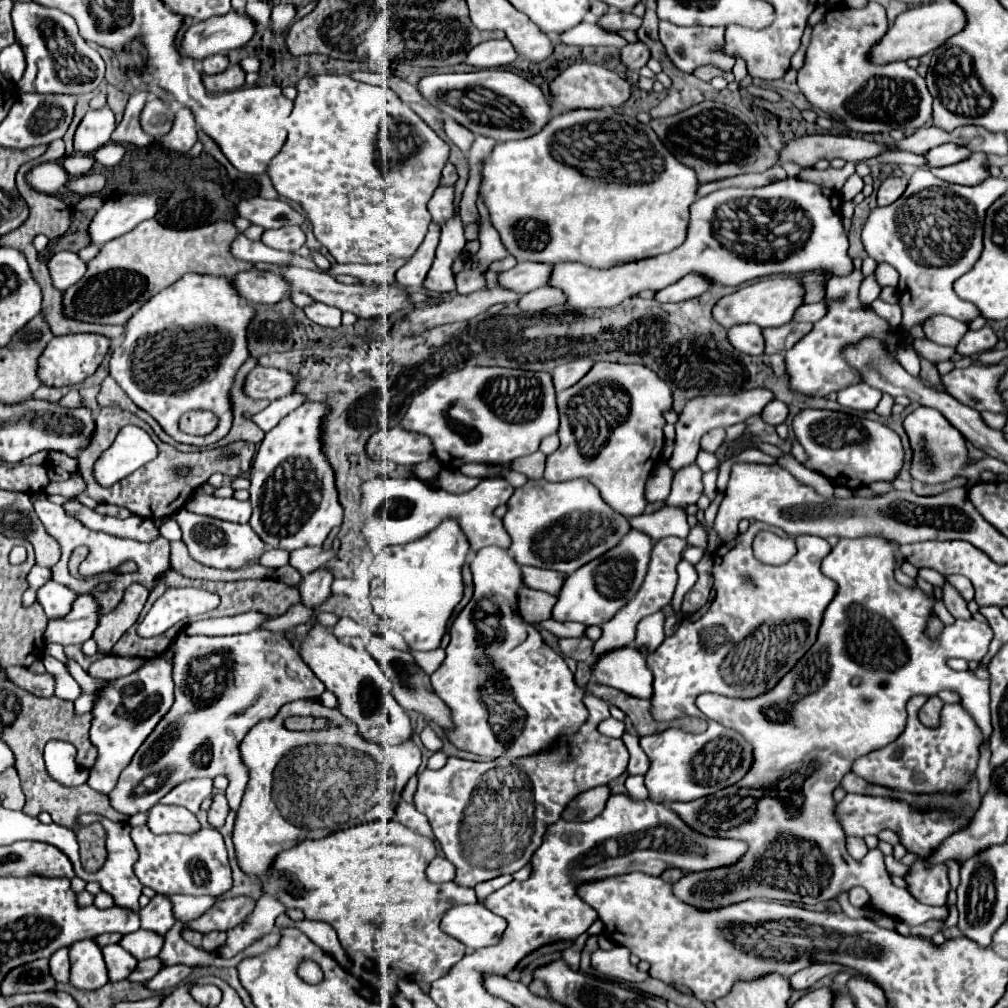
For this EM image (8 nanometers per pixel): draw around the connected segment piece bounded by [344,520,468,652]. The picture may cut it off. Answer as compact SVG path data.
M446 520L446 524L440 524L430 536L424 536L424 540L406 546L387 546L380 553L368 549L375 557L369 553L362 556L364 573L356 579L344 578L356 580L358 584L358 596L348 596L356 612L360 614L361 594L367 594L365 599L369 599L378 623L386 623L393 632L404 636L412 650L436 650L464 592L462 566L468 556L468 544L460 526L454 520Z

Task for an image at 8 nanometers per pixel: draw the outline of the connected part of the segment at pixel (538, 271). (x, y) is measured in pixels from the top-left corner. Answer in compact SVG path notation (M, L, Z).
M518 262L512 270L500 274L500 284L514 292L532 292L540 286L546 286L552 276L550 264L540 262Z

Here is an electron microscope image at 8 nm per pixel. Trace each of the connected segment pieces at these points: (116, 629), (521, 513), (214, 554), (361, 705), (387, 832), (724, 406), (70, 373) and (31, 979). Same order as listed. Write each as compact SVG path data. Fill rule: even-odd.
M130 584L124 590L124 596L120 600L120 604L102 616L96 632L94 632L94 640L98 644L98 654L110 654L112 646L120 640L120 636L132 626L136 624L144 602L148 598L148 588L142 584Z
M544 478L528 480L522 488L516 488L508 500L504 528L512 538L510 552L520 566L562 570L568 574L616 548L622 536L632 530L628 516L614 512L586 480L548 482Z
M184 508L184 514L176 512L172 518L178 522L178 526L182 530L182 542L190 550L190 556L194 556L194 560L198 560L206 566L240 568L240 566L246 566L246 564L254 564L264 552L264 544L262 544L260 536L250 528L250 524L222 522L218 518L188 512L186 508Z
M314 620L308 638L300 640L300 654L310 670L324 682L326 690L338 698L340 714L356 724L358 736L384 746L396 746L412 738L414 730L406 710L394 700L390 680L384 676L380 664L368 652L340 642L320 622Z
M398 820L370 822L346 832L330 834L322 840L304 840L298 846L284 850L278 854L278 860L274 860L274 868L270 868L262 888L266 894L276 894L286 908L300 908L308 920L322 920L334 926L342 948L354 964L376 974L386 974L386 970L390 970L408 980L432 983L440 976L446 976L466 954L462 942L440 930L442 916L452 906L476 902L472 888L458 888L454 882L432 884L426 878L426 866L434 858L434 840L416 834Z
M754 388L748 392L740 392L740 394L730 394L730 396L700 396L696 400L690 400L690 404L684 406L684 410L678 416L676 422L676 444L674 444L674 452L668 460L668 466L672 468L672 472L678 472L680 468L694 464L696 462L696 454L698 454L698 444L700 438L712 430L714 426L732 426L738 422L744 422L746 418L760 414L764 410L764 406L768 402L774 400L774 394L766 388Z
M66 334L54 336L46 350L40 356L40 376L46 386L72 386L80 384L84 378L92 376L96 368L102 364L106 352L110 348L110 338L102 334Z
M34 960L22 968L14 968L2 982L2 994L12 996L20 992L44 992L54 990L56 980L50 974L48 960Z

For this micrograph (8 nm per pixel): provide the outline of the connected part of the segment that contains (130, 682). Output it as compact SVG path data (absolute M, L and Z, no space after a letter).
M161 657L150 659L143 667L130 676L110 682L108 688L96 700L94 720L90 728L90 740L98 748L96 766L90 770L88 786L110 794L118 776L126 764L130 764L134 752L150 736L162 716L168 714L174 702L174 682L172 682L172 665Z

